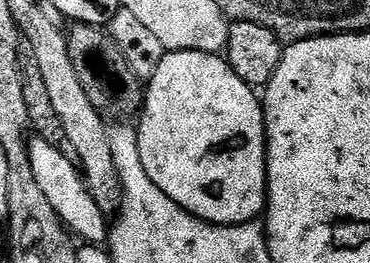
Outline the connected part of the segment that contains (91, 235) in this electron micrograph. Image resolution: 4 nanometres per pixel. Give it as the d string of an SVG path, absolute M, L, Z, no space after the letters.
M37 137L31 138L28 143L32 173L36 177L39 189L44 192L44 198L52 204L52 209L60 217L62 226L86 245L102 245L106 239L106 223L108 216L100 213L96 201L92 201L86 181L82 178L81 170L73 158L62 153L61 146L54 146Z

